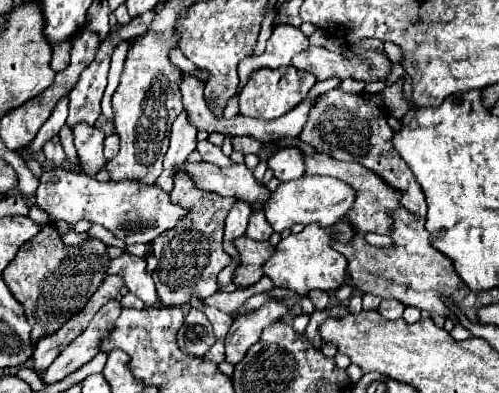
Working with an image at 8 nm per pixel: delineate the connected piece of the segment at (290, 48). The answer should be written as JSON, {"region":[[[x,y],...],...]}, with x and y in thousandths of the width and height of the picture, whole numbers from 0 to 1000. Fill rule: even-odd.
{"region":[[[557,64],[545,84],[545,94],[537,99],[533,130],[525,140],[501,140],[497,150],[485,150],[477,160],[477,196],[481,196],[481,216],[477,216],[477,237],[489,221],[489,211],[497,211],[501,191],[513,176],[525,170],[565,170],[565,165],[581,165],[585,145],[597,140],[601,130],[609,130],[609,120],[617,120],[617,94],[585,69],[585,64]]]}

